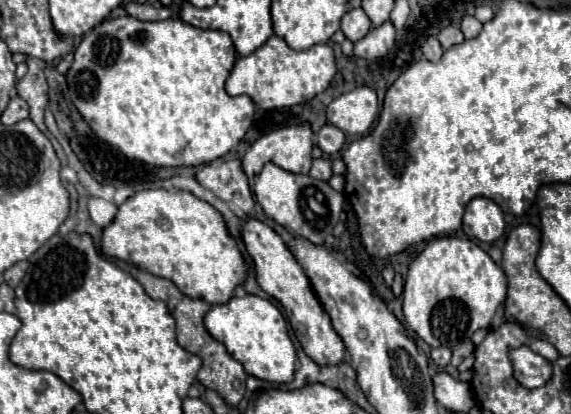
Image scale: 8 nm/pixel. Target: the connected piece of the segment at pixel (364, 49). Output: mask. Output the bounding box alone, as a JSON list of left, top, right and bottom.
[355,22,395,60]

